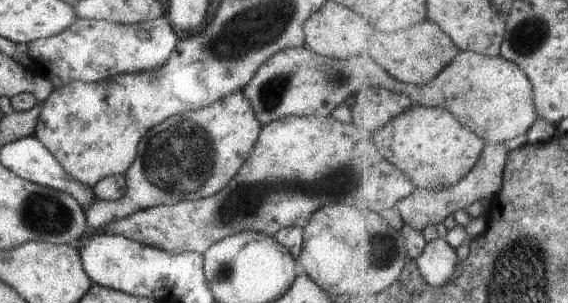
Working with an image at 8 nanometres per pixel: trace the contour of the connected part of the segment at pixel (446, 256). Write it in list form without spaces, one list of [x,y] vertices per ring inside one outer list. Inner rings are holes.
[[[445,238],[427,242],[424,253],[414,259],[429,287],[438,287],[451,281],[458,261],[456,251]]]

